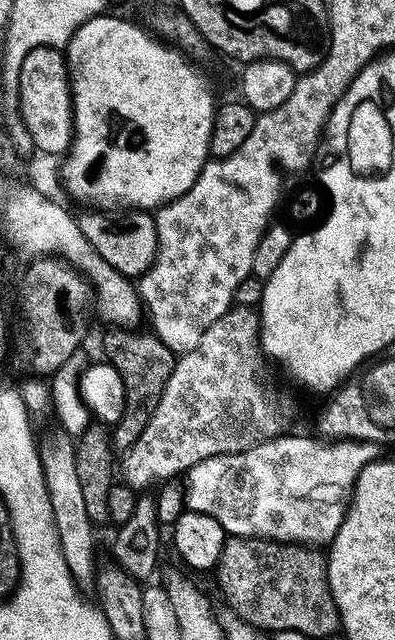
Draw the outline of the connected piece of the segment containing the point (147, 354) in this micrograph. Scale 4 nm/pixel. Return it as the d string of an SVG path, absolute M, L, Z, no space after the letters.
M110 327L102 337L103 358L118 370L123 381L124 409L122 417L113 426L110 433L113 448L120 453L128 450L130 445L138 441L143 429L149 424L162 391L176 360L175 352L170 350L154 333L128 327Z

